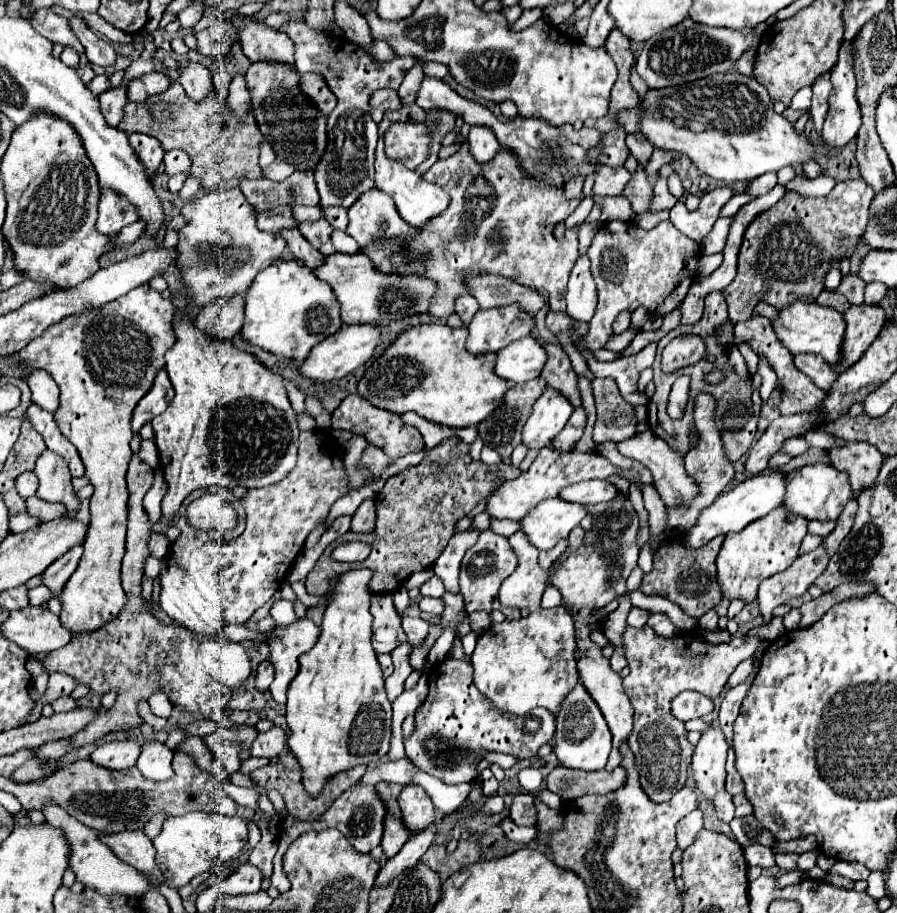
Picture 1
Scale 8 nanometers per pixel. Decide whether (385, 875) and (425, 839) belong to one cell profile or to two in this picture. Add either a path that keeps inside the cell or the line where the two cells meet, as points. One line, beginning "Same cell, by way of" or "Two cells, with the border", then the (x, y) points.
Same cell, by way of (404, 855)

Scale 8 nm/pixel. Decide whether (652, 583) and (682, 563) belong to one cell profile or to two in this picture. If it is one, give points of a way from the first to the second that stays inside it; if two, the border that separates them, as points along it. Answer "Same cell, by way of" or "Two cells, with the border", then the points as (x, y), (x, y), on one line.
Same cell, by way of (667, 577)

